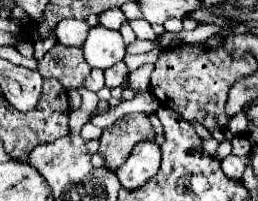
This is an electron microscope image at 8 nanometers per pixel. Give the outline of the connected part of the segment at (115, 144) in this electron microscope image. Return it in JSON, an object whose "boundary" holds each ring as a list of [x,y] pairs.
{"boundary":[[[132,113],[106,127],[100,137],[100,155],[110,171],[116,171],[130,155],[132,147],[144,139],[156,139],[146,113]]]}

